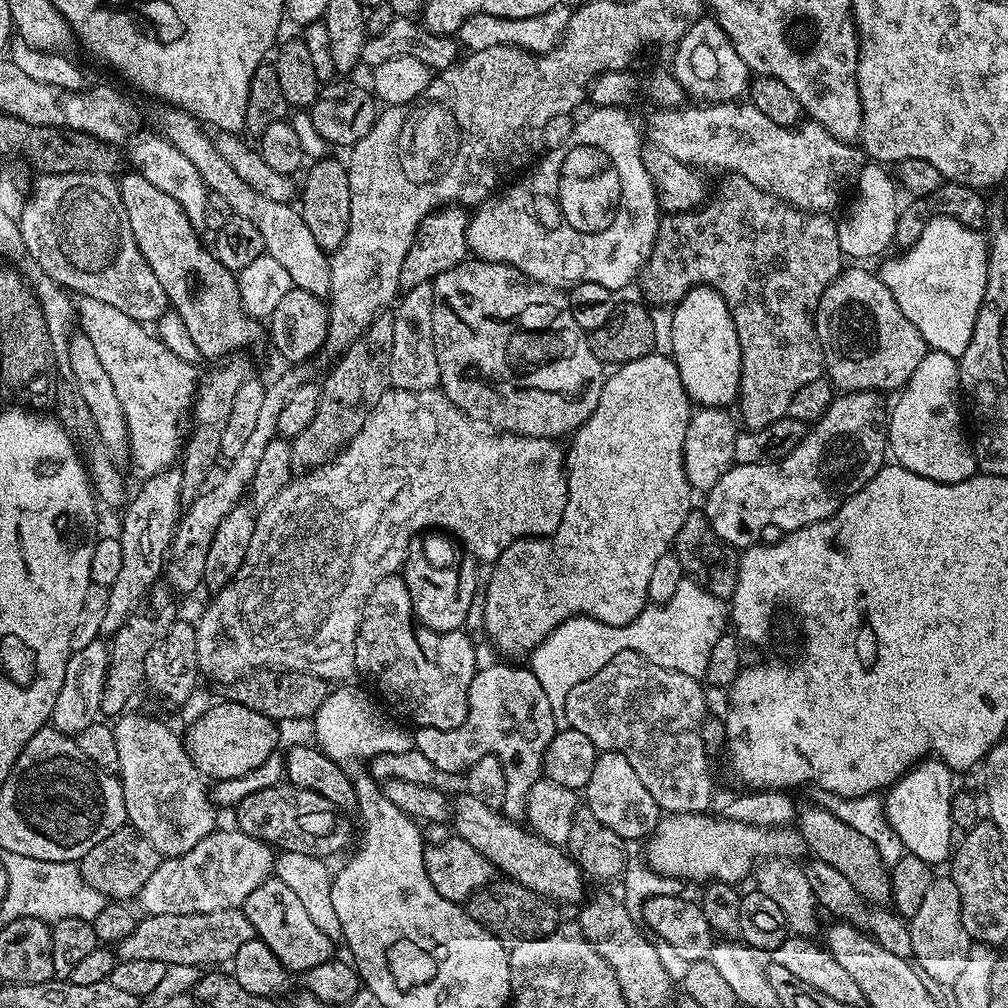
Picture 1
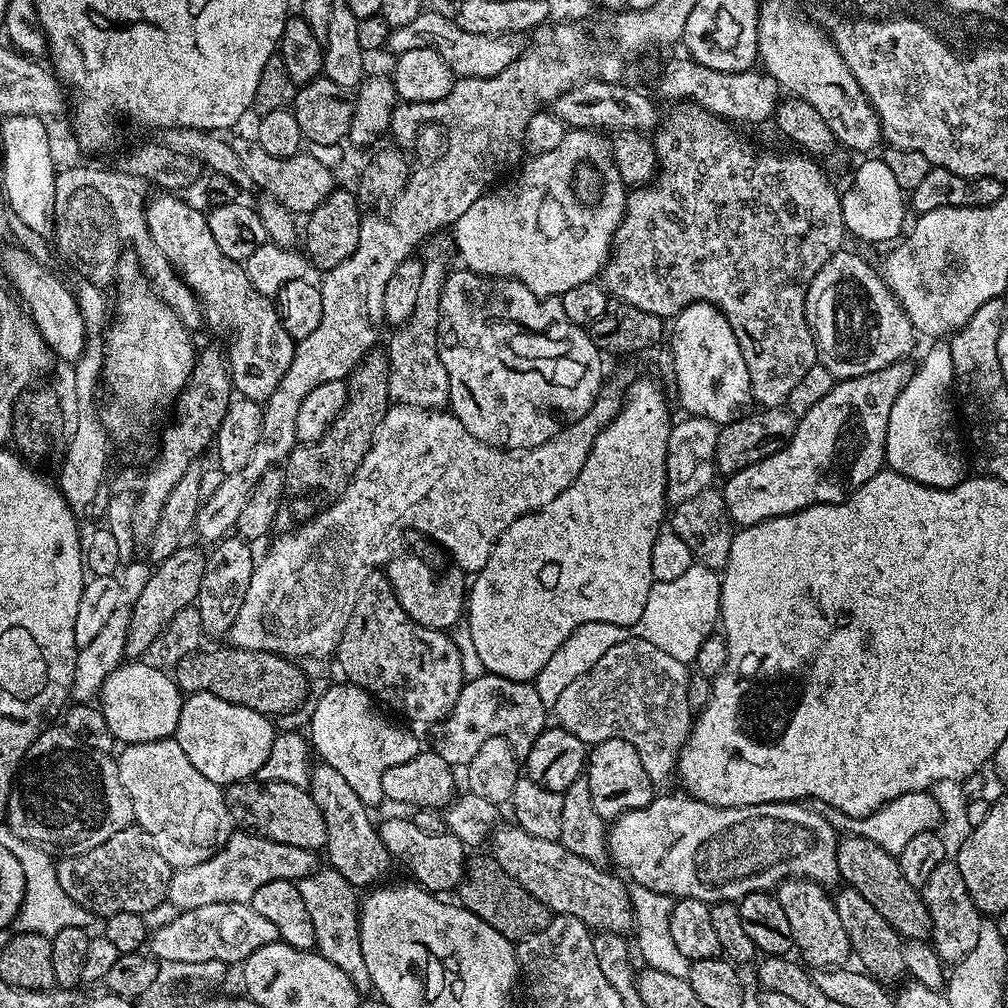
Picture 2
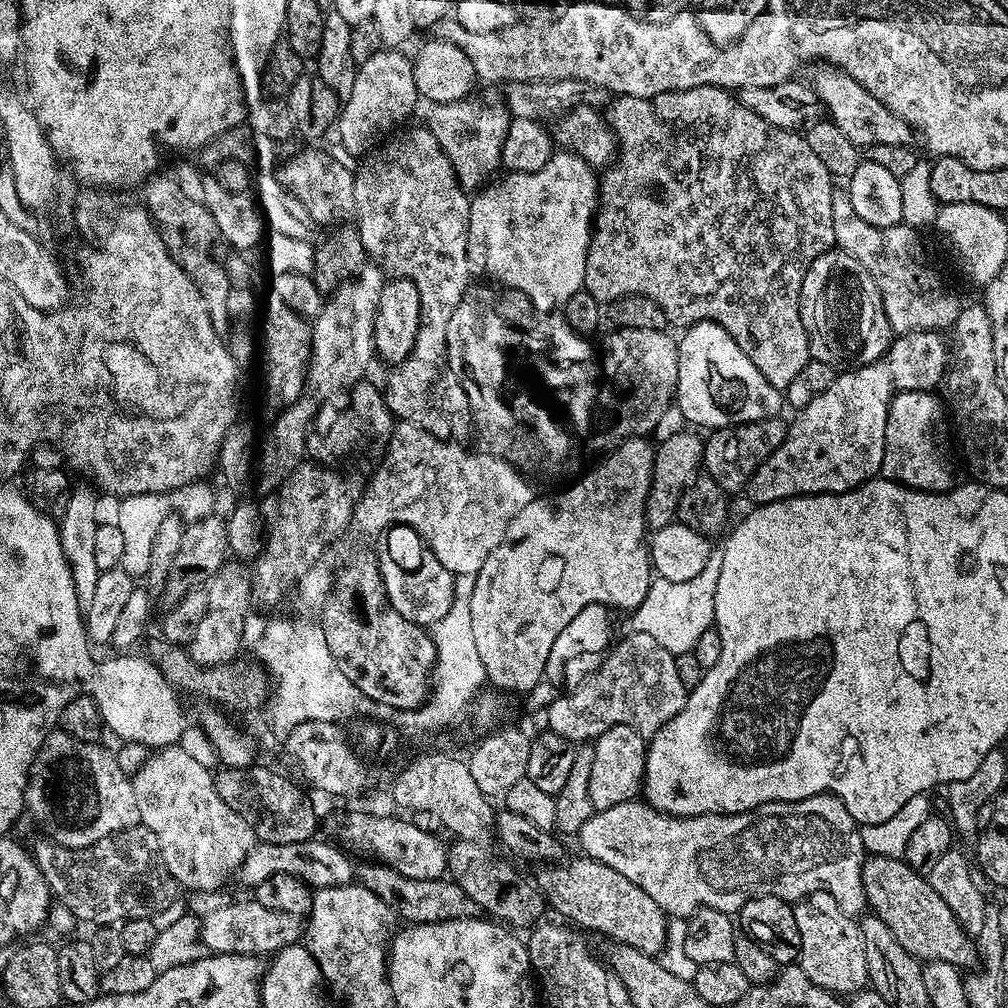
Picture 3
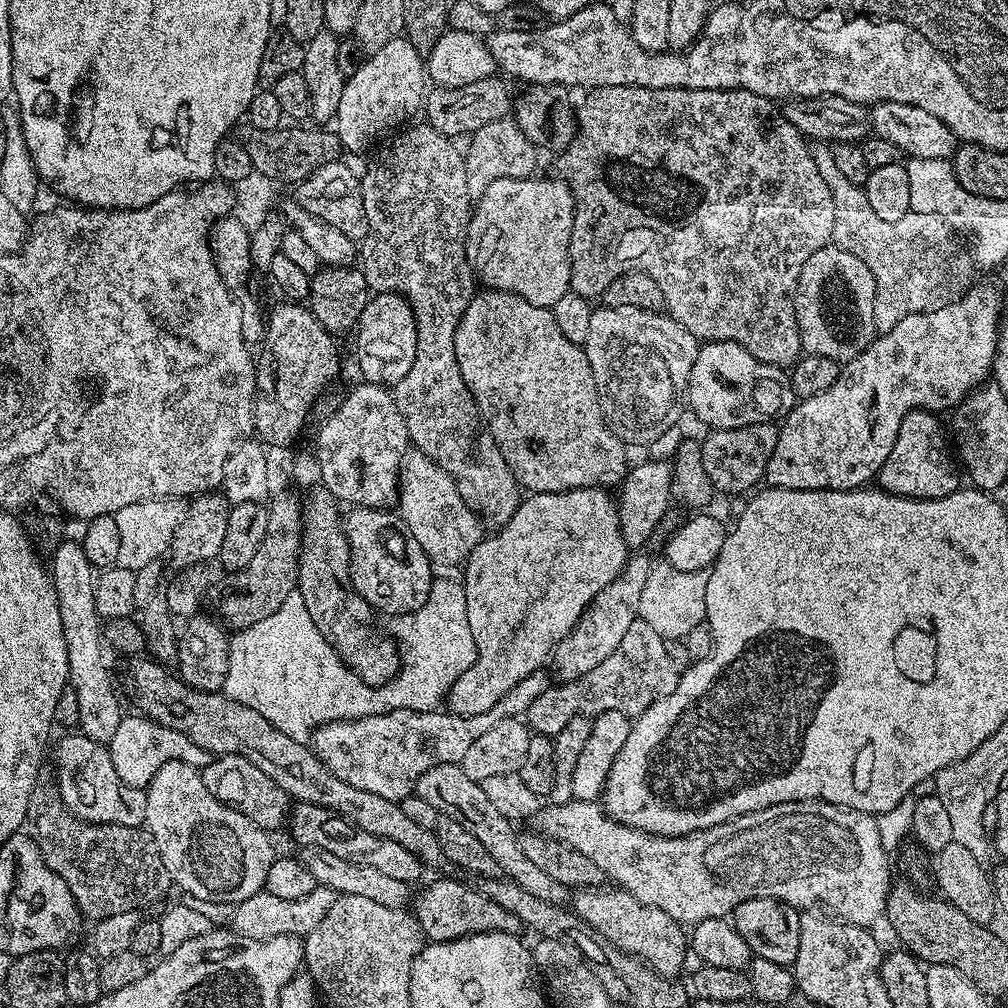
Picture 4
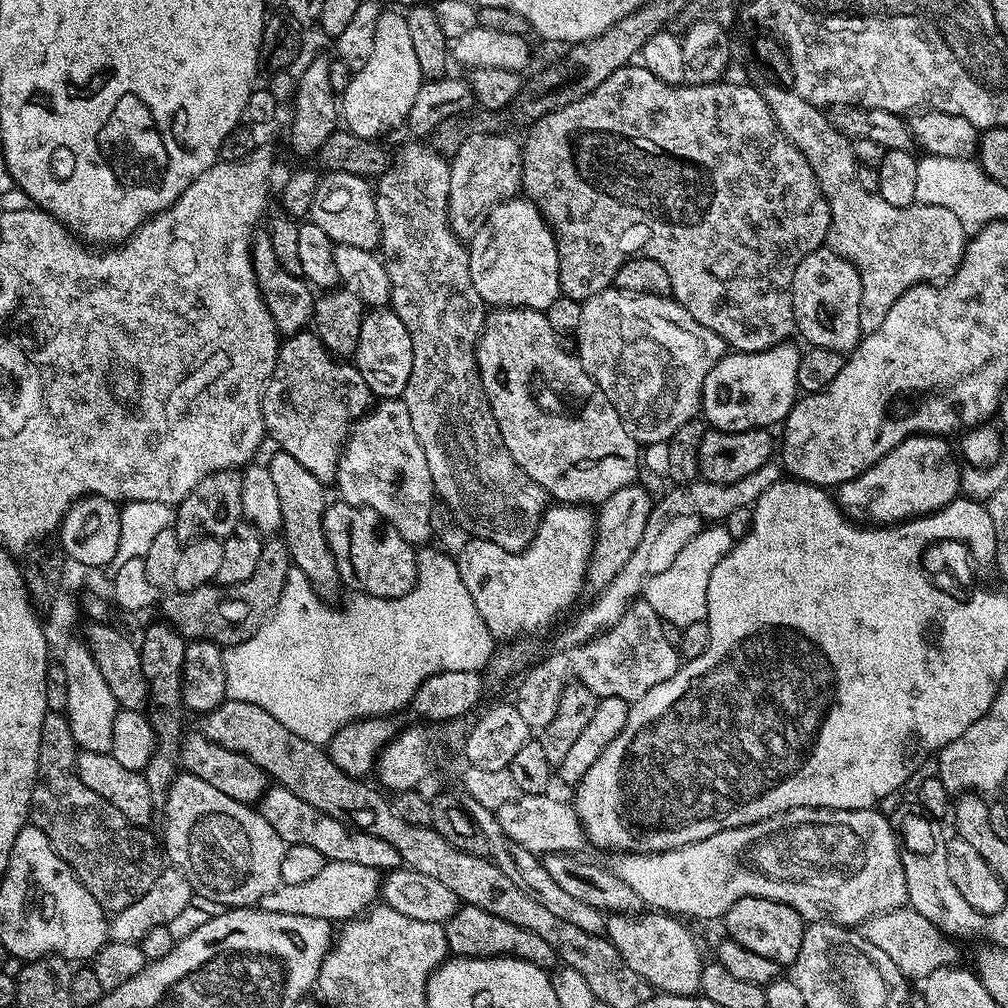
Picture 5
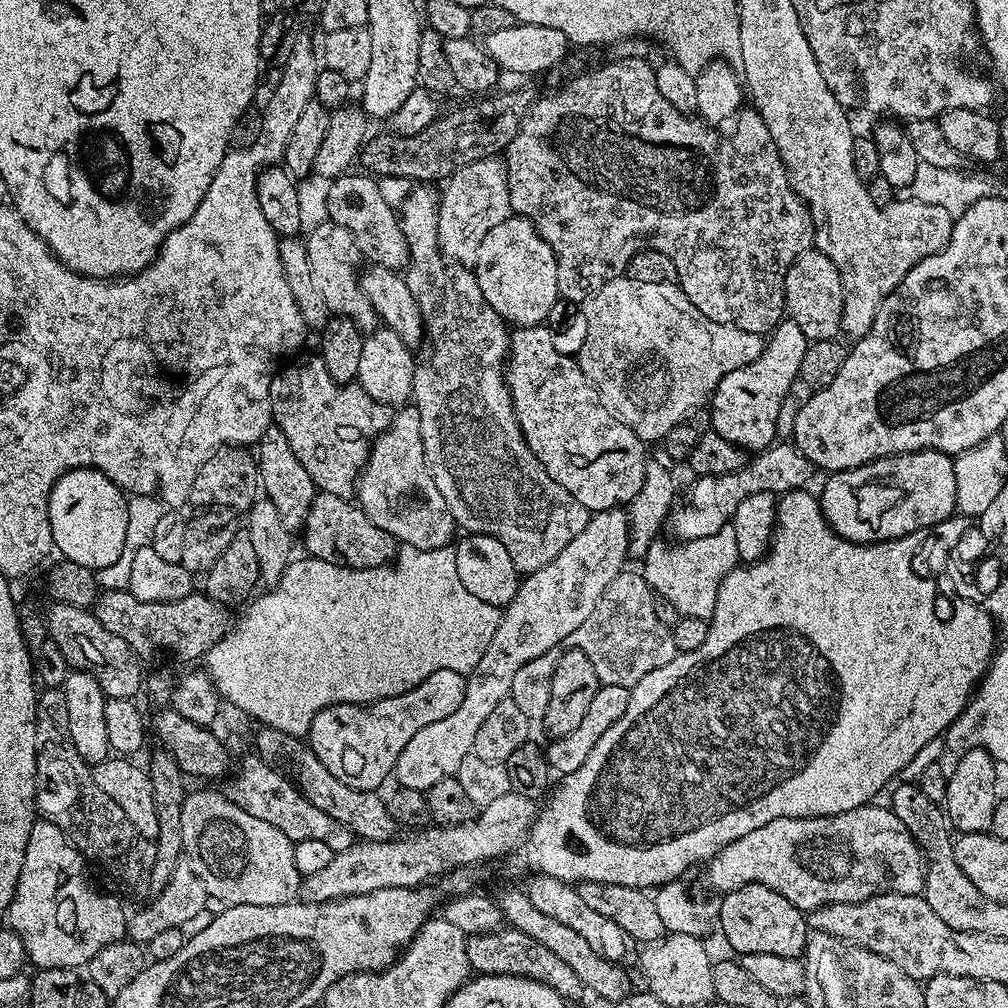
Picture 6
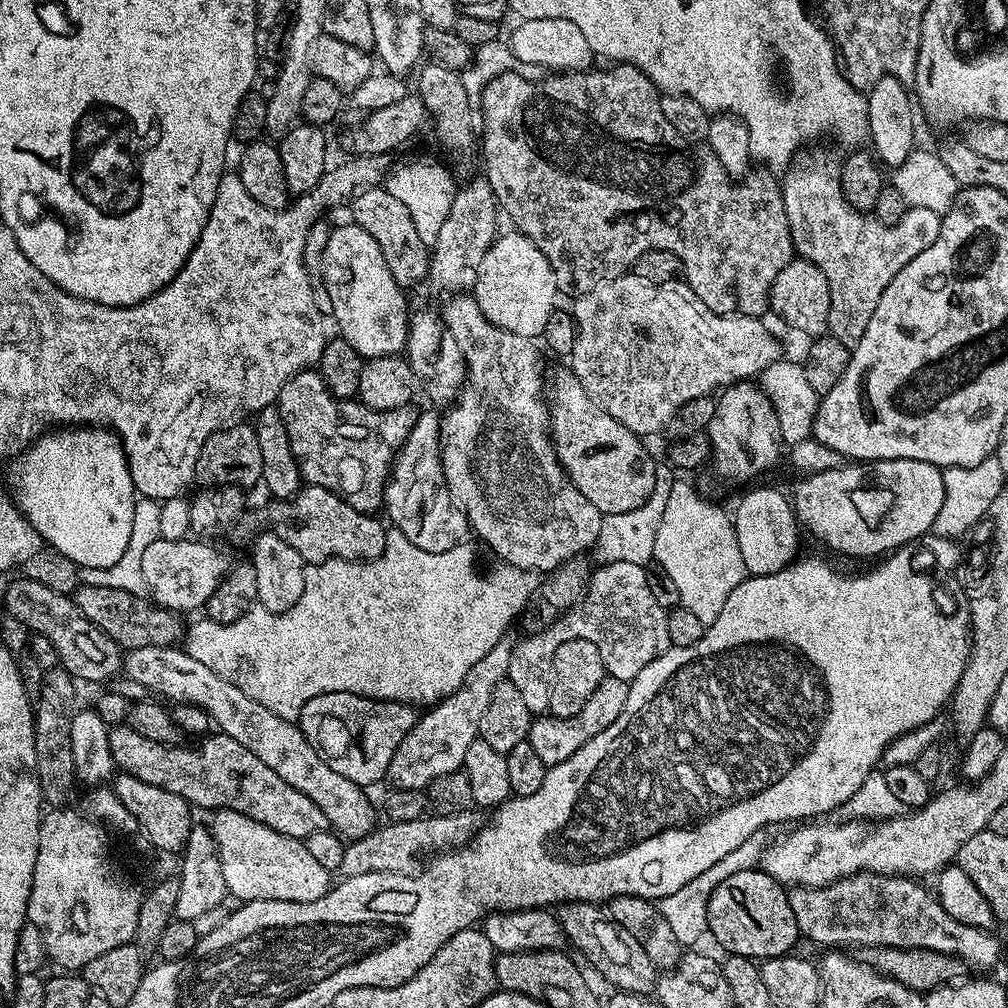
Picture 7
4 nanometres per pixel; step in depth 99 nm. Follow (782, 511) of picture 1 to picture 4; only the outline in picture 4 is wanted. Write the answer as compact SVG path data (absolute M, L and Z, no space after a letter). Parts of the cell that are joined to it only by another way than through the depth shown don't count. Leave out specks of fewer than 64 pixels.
M976 282L964 293L964 297L961 300L955 300L952 304L935 308L933 312L910 314L906 318L902 318L902 322L898 322L898 326L894 326L894 330L879 333L869 348L862 350L862 354L858 354L841 367L838 374L838 382L834 382L834 386L830 386L830 390L825 390L823 394L814 394L814 398L806 398L793 404L791 410L788 411L788 415L783 417L782 423L779 425L778 446L774 446L774 454L770 454L770 462L764 471L764 480L767 487L785 488L786 490L838 490L839 492L851 492L853 488L862 488L869 482L875 481L879 477L880 468L886 462L886 458L890 458L890 450L894 450L894 442L898 438L898 430L902 426L902 418L906 418L906 414L917 410L935 412L937 414L944 414L944 411L947 413L949 410L955 409L957 404L961 404L974 389L979 387L989 377L992 371L992 363L996 357L996 343L1000 340L1001 315L999 290L992 284Z

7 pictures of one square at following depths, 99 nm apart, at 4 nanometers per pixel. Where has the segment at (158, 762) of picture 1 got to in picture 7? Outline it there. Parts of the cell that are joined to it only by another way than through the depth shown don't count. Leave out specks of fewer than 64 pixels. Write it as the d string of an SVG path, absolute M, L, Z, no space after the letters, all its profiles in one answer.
M222 808L211 813L210 831L212 842L216 845L216 857L222 866L222 878L229 897L237 896L237 901L281 900L282 902L314 902L322 898L332 887L333 877L306 850L304 841L295 840L286 834L278 834L278 830L270 830L270 826L262 826L262 822L254 822L254 818L246 818L246 814L238 814L229 808Z

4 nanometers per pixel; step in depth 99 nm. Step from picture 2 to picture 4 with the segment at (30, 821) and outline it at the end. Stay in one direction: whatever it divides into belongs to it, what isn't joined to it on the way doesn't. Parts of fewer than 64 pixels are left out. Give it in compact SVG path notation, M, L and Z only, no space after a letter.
M64 734L56 744L54 783L68 811L88 824L117 824L138 828L146 818L146 791L128 786L120 778L107 747L83 734Z

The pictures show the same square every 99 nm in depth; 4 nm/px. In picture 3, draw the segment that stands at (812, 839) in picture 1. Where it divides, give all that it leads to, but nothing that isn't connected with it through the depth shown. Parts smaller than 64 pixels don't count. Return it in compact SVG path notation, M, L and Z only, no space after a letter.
M869 855L862 866L862 886L867 907L890 926L894 938L915 960L946 962L961 970L977 967L977 941L954 918L954 910L942 902L938 890L903 859Z

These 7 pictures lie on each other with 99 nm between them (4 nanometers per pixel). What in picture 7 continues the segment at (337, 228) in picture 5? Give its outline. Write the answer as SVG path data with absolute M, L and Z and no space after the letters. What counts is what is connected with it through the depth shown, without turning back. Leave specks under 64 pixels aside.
M373 186L363 189L351 197L351 219L366 234L378 242L378 248L382 250L382 256L386 258L386 266L390 266L390 274L394 274L394 282L402 286L416 284L420 279L427 277L430 272L430 248L418 238L418 230L414 230L414 222L410 218L410 210L394 198L394 194L388 192L387 187Z

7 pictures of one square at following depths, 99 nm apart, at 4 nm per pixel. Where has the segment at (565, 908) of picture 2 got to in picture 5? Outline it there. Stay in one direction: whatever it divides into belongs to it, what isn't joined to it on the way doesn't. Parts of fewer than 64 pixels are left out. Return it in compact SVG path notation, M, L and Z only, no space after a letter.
M655 910L643 914L612 914L606 920L606 936L622 954L630 970L638 970L642 978L657 993L669 992L672 996L695 996L700 992L700 979L705 957L700 957L700 948L692 937L683 919Z

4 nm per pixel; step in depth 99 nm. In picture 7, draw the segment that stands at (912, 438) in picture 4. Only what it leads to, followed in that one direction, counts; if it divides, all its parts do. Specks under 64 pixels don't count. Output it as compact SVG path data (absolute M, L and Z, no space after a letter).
M873 460L863 466L814 472L797 481L796 489L790 492L790 499L803 531L808 531L814 539L821 540L826 547L844 556L880 558L895 552L904 544L919 541L932 532L942 510L942 498L946 498L943 471L930 462L917 460Z

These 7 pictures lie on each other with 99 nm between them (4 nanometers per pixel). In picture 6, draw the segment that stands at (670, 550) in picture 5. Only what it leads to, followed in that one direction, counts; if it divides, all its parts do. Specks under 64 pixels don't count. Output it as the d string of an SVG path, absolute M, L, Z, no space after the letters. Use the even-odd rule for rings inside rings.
M773 442L767 448L760 449L734 474L718 474L717 476L696 476L692 489L688 492L686 502L677 505L670 516L670 528L679 541L693 540L696 536L718 534L718 530L731 521L739 505L750 494L773 492L783 494L799 488L807 489L812 475L817 475L816 465L802 454L792 442ZM696 512L700 515L700 525L696 528Z

